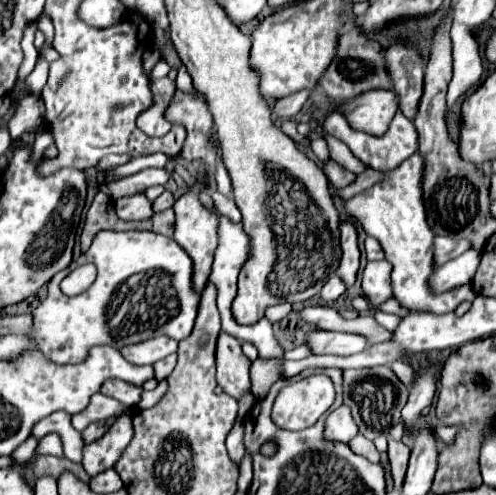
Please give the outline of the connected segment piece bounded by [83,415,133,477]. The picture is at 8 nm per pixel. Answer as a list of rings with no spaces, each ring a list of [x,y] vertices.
[[[123,415],[109,427],[109,431],[101,439],[87,443],[83,449],[83,467],[87,475],[93,477],[101,471],[111,469],[121,451],[127,447],[127,441],[131,441],[131,435],[131,417]]]

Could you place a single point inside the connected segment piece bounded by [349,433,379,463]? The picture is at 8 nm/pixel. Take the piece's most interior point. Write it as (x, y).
(361, 446)

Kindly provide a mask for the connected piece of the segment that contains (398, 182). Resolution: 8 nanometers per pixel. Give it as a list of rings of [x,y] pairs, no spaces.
[[[409,157],[401,167],[387,171],[387,179],[367,189],[365,193],[345,201],[345,209],[363,225],[367,235],[379,239],[385,251],[385,259],[393,265],[391,287],[393,297],[407,311],[431,311],[437,315],[451,313],[467,297],[475,297],[471,285],[455,287],[443,293],[431,289],[431,275],[435,271],[433,261],[433,237],[427,223],[427,213],[423,207],[423,157]]]

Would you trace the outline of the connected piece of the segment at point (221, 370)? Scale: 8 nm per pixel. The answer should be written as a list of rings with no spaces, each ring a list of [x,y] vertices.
[[[221,331],[217,341],[217,383],[223,391],[235,399],[239,399],[249,387],[249,367],[251,361],[243,355],[241,343]]]

